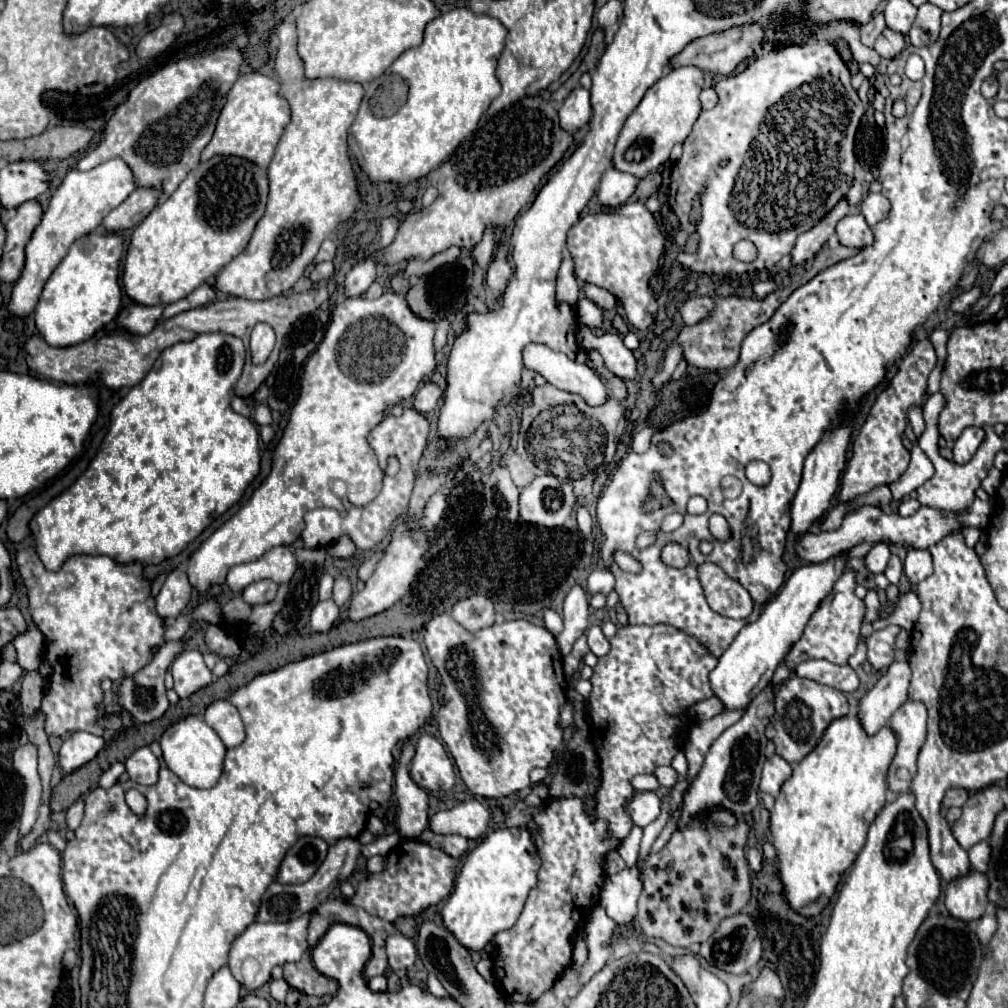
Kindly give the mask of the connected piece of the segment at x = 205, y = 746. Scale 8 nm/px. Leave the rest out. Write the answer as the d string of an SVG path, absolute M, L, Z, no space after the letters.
M187 716L181 722L169 726L159 740L163 750L163 760L167 762L169 770L175 772L185 784L193 788L213 788L223 772L225 760L225 744L217 736L217 732L205 724L199 716Z

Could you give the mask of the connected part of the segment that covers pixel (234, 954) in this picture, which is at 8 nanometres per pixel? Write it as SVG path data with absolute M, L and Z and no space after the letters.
M311 914L299 916L299 920L289 920L287 924L259 924L253 922L239 938L235 938L229 952L229 968L239 984L247 990L255 990L263 986L271 978L271 970L275 966L283 966L285 962L295 962L307 950L307 924Z

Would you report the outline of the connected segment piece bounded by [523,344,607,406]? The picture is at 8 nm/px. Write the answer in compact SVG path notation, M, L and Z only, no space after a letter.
M529 344L523 350L525 366L541 374L559 390L579 394L589 406L603 406L607 400L607 386L603 380L583 364L569 360L565 354L553 352L543 344Z

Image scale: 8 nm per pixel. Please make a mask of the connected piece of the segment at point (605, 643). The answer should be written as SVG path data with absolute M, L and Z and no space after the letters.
M591 626L587 630L587 638L589 638L589 648L595 656L605 656L609 652L609 640L601 632L601 626Z

